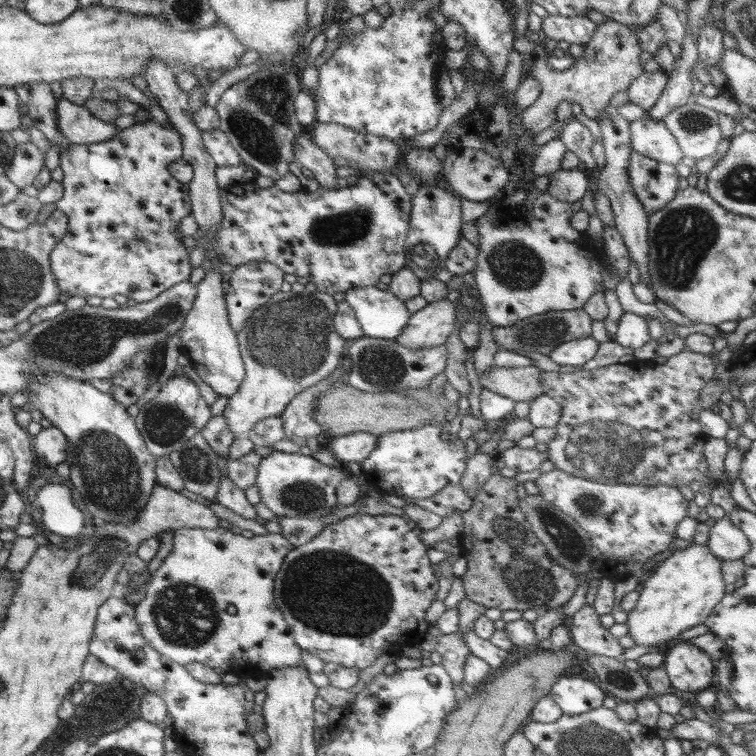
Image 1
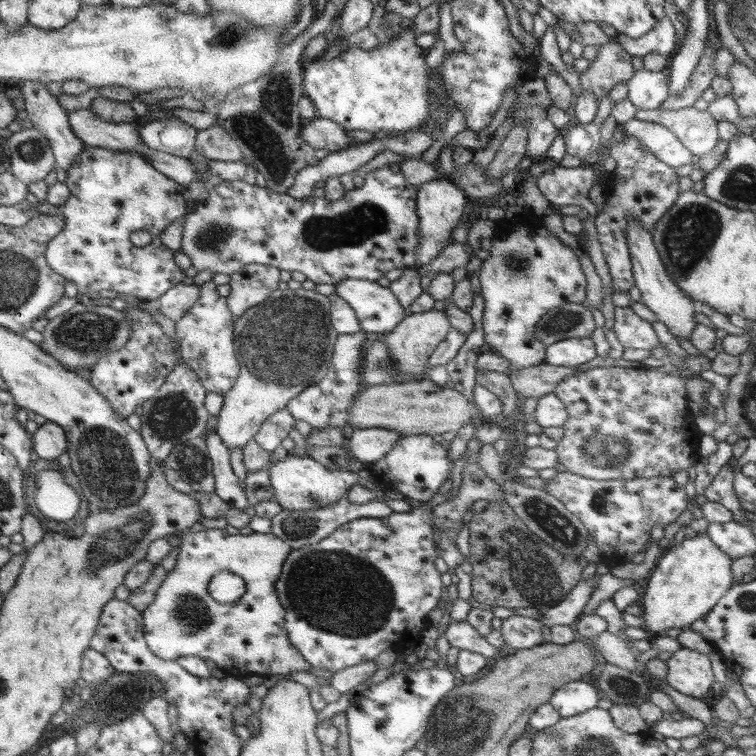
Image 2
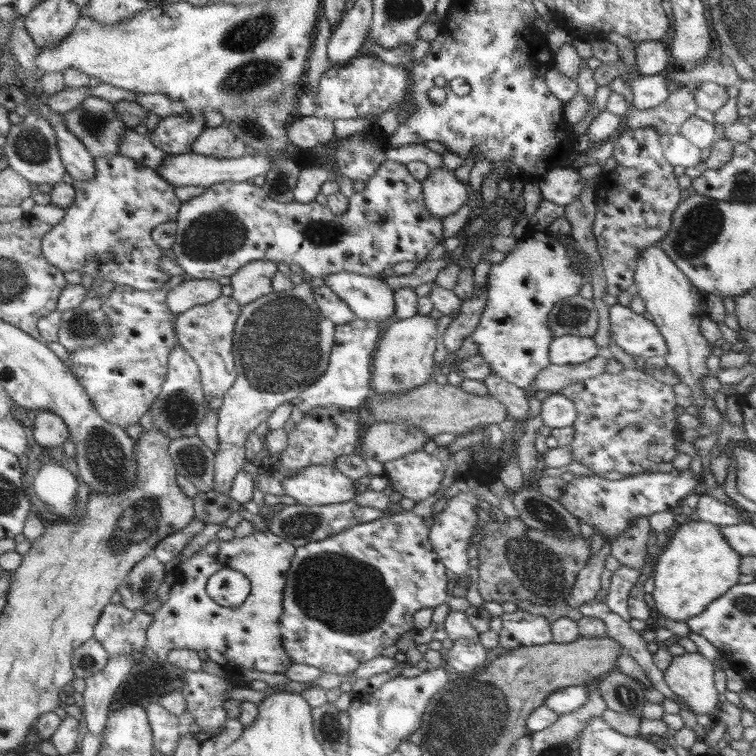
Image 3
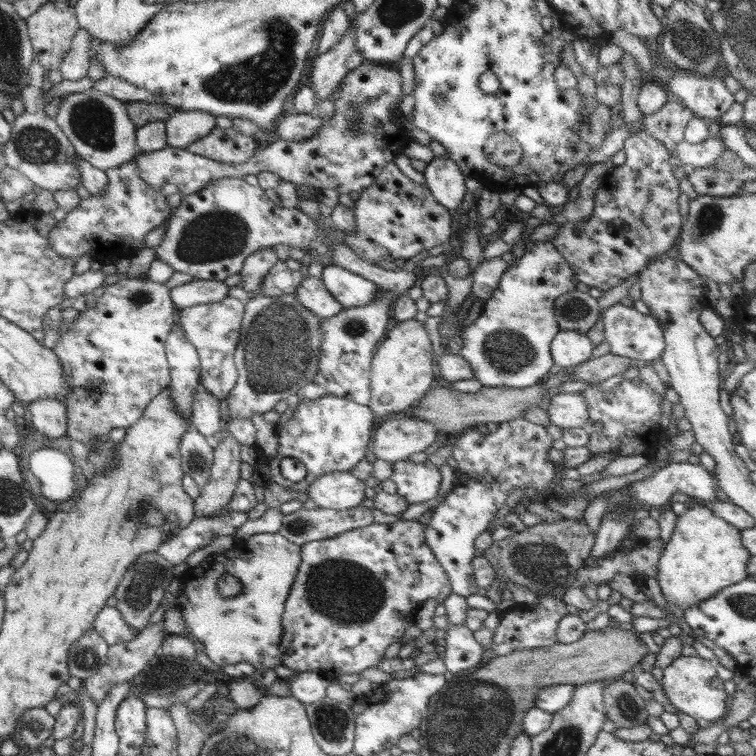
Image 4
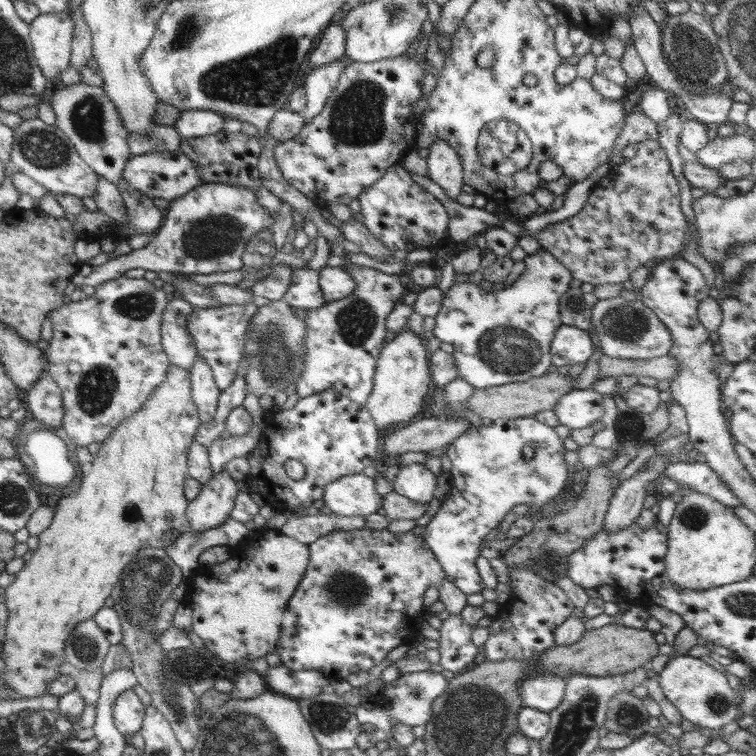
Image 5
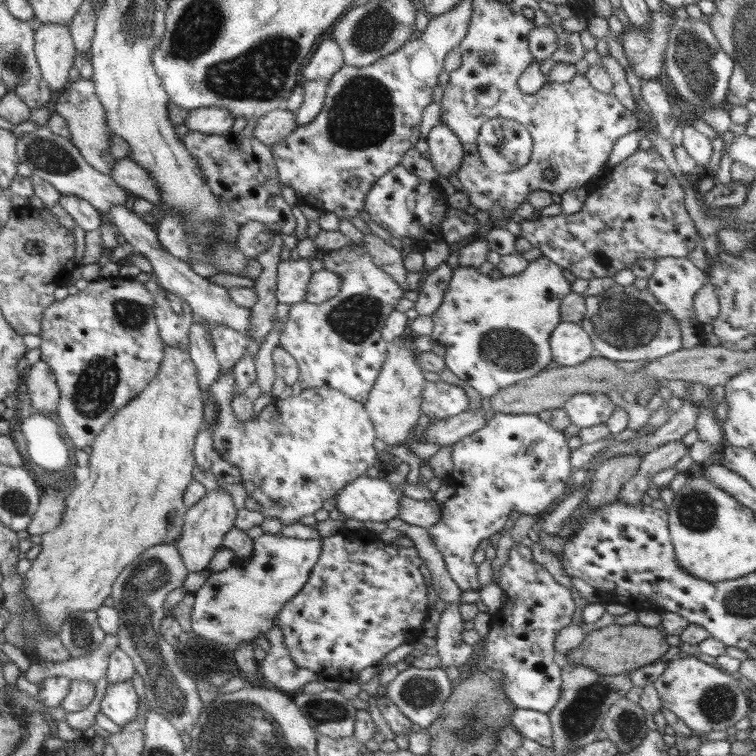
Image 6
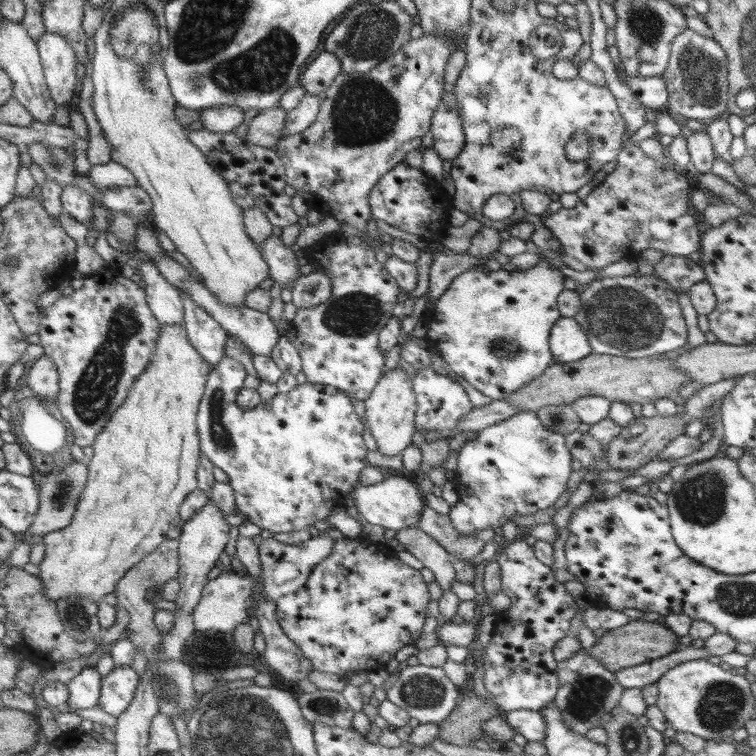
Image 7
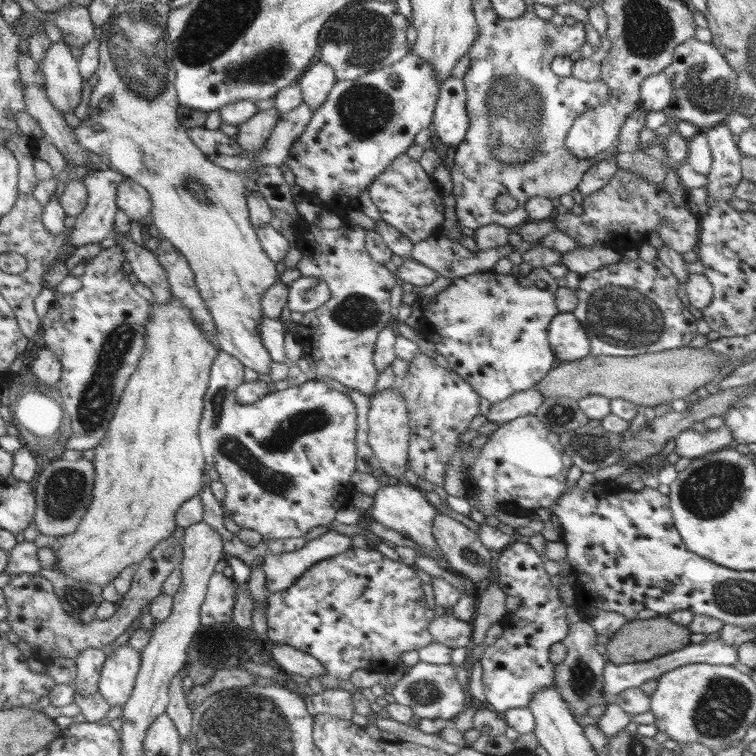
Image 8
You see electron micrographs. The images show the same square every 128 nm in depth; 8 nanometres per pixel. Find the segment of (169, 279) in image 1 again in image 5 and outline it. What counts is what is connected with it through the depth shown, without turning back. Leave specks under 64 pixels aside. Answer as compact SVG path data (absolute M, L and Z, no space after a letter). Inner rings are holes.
M183 110L173 126L182 138L200 138L222 131L224 119L212 110ZM120 177L118 181L118 192L124 200L124 210L126 210L126 223L118 223L116 219L108 217L102 211L91 212L87 208L78 213L76 221L72 223L72 232L76 236L77 240L93 240L100 241L102 238L112 238L115 244L121 239L128 239L130 236L136 236L136 234L148 234L156 231L160 228L162 220L164 220L164 210L157 208L154 205L153 198L140 193L140 191L134 189L126 179Z

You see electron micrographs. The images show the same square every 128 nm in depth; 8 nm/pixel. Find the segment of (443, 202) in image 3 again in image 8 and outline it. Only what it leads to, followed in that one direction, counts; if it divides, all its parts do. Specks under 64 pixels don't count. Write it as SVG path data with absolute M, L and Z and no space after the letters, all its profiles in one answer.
M450 76L442 82L431 124L439 141L450 148L457 148L467 133L465 101L466 90L460 78Z

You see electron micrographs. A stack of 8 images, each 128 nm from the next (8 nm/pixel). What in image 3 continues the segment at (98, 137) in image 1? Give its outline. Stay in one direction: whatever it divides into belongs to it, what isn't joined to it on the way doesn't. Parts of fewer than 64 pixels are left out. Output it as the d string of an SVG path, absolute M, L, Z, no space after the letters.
M126 127L124 133L120 135L118 152L124 157L134 158L135 161L142 162L144 166L150 166L154 170L158 170L158 166L162 166L164 160L168 158L168 153L156 148L148 135L139 134L134 131L133 127Z

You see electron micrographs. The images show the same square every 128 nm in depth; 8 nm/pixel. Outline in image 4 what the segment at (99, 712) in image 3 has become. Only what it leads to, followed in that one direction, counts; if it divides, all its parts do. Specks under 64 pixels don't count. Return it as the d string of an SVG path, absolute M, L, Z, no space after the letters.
M163 620L156 624L149 624L146 628L140 630L134 640L130 642L120 642L120 644L112 644L109 646L106 656L106 664L102 664L90 678L83 681L83 686L88 692L88 696L94 700L94 704L98 705L108 694L108 690L116 684L124 684L128 680L132 680L157 654L160 654L161 644L165 639L164 628L166 623Z

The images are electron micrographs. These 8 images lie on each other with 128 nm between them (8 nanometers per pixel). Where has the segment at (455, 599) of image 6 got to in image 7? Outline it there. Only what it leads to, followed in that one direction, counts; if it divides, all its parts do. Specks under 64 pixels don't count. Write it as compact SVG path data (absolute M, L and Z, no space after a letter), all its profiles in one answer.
M406 527L397 531L396 538L408 552L420 560L424 567L432 570L435 581L443 592L451 591L456 572L451 556L436 539L418 527Z

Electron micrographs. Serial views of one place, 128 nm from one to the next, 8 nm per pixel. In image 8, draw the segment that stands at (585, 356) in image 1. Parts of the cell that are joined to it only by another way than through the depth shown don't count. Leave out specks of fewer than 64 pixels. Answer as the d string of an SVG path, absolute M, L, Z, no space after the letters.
M572 313L552 318L548 341L558 362L574 362L591 354L590 340Z

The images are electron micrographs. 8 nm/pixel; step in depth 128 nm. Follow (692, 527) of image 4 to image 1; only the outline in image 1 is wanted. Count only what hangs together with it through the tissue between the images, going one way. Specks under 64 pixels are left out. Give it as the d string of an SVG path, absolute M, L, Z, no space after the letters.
M692 542L684 549L677 549L642 579L638 602L628 612L626 621L630 638L638 646L656 649L678 641L677 636L684 630L702 625L725 596L726 584L721 575L722 560L718 560L708 546Z

